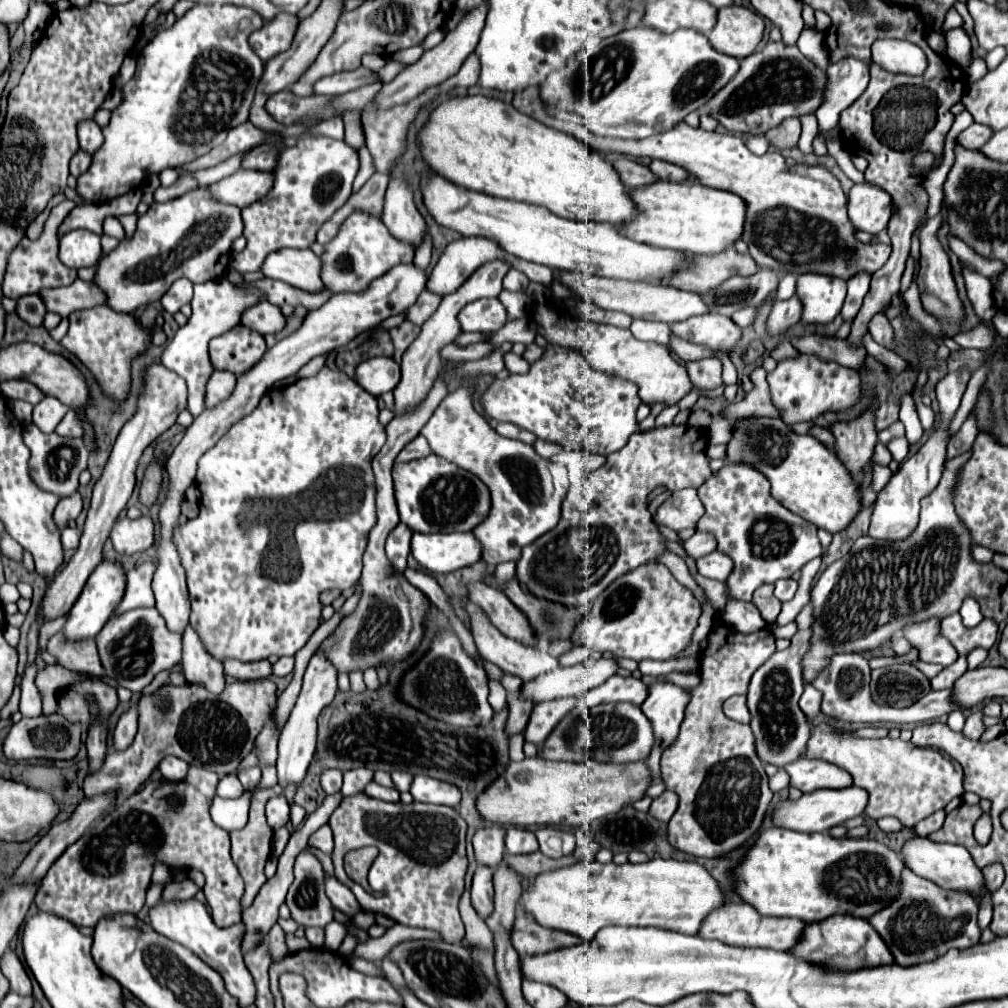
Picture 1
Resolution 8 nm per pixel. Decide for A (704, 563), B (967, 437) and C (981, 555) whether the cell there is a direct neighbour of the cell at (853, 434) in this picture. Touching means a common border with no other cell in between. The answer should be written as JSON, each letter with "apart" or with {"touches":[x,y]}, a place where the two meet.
{"A":"apart","B":"apart","C":"apart"}

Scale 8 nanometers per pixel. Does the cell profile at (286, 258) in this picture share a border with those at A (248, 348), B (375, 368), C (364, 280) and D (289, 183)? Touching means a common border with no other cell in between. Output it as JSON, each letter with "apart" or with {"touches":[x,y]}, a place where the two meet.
{"A":"apart","B":"apart","C":{"touches":[320,273]},"D":{"touches":[281,249]}}

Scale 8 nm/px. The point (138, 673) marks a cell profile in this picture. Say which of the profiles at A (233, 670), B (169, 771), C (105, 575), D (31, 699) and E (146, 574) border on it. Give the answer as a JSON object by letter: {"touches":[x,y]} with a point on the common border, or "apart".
{"A":"apart","B":"apart","C":{"touches":[104,625]},"D":"apart","E":{"touches":[133,609]}}

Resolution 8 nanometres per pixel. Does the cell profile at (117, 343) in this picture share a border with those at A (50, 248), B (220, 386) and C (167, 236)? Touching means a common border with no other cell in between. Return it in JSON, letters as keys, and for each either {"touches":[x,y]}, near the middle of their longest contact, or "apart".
{"A":"apart","B":"apart","C":{"touches":[116,310]}}

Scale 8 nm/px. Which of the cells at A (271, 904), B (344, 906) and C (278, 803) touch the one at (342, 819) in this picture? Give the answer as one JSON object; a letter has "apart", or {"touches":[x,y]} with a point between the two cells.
{"A":{"touches":[334,810]},"B":{"touches":[350,891]},"C":"apart"}

